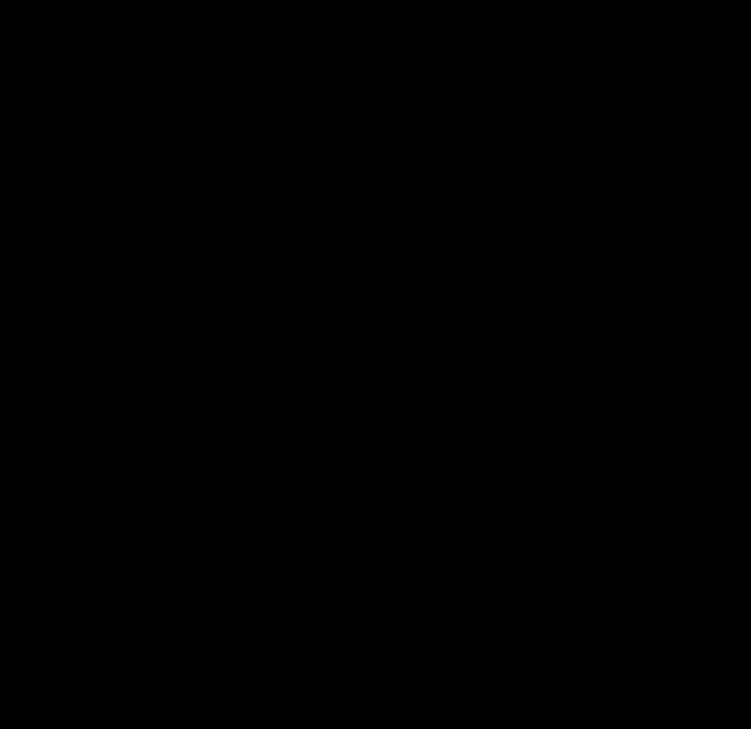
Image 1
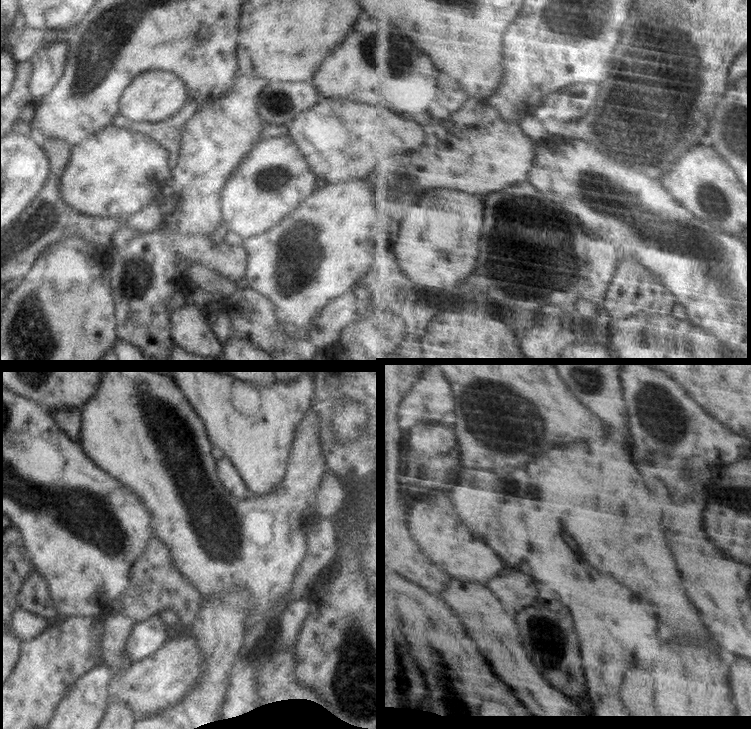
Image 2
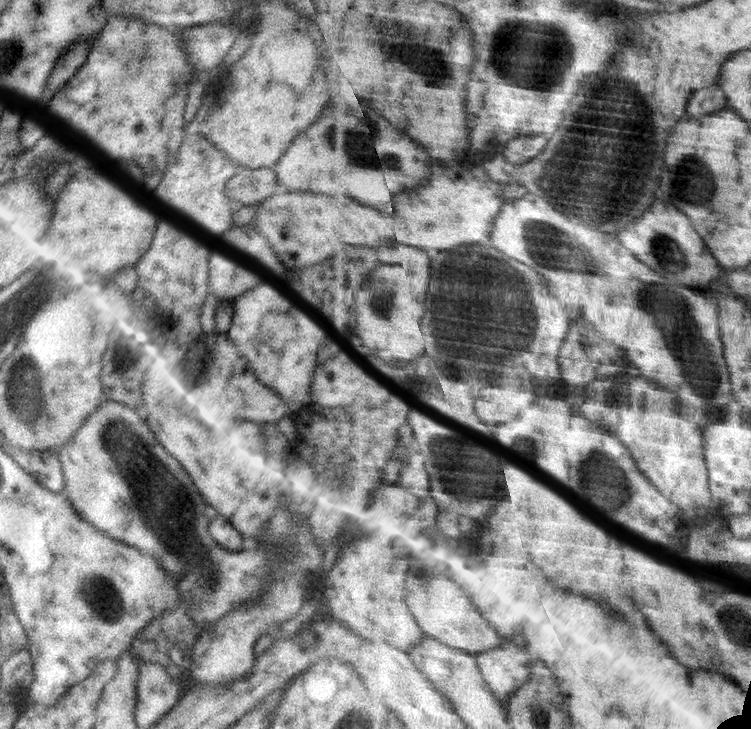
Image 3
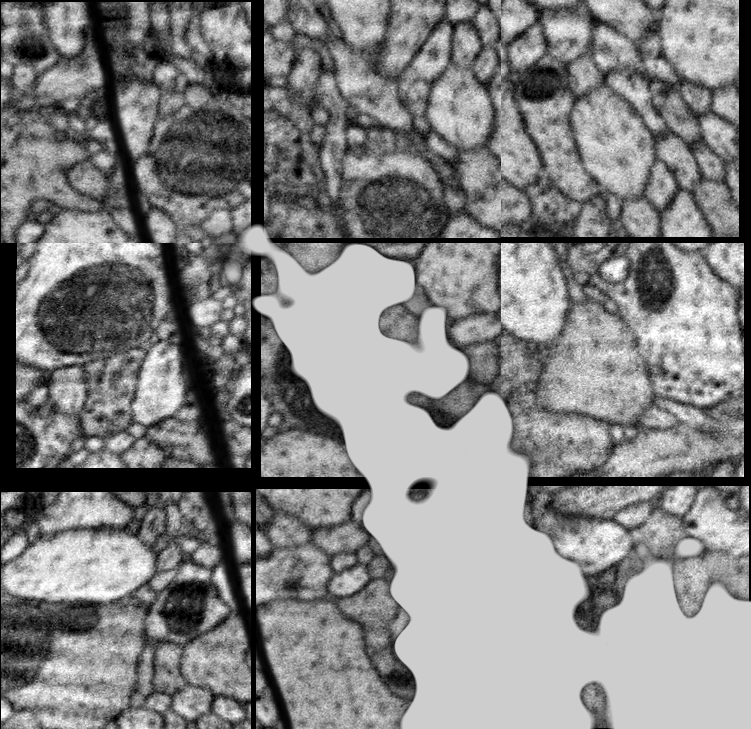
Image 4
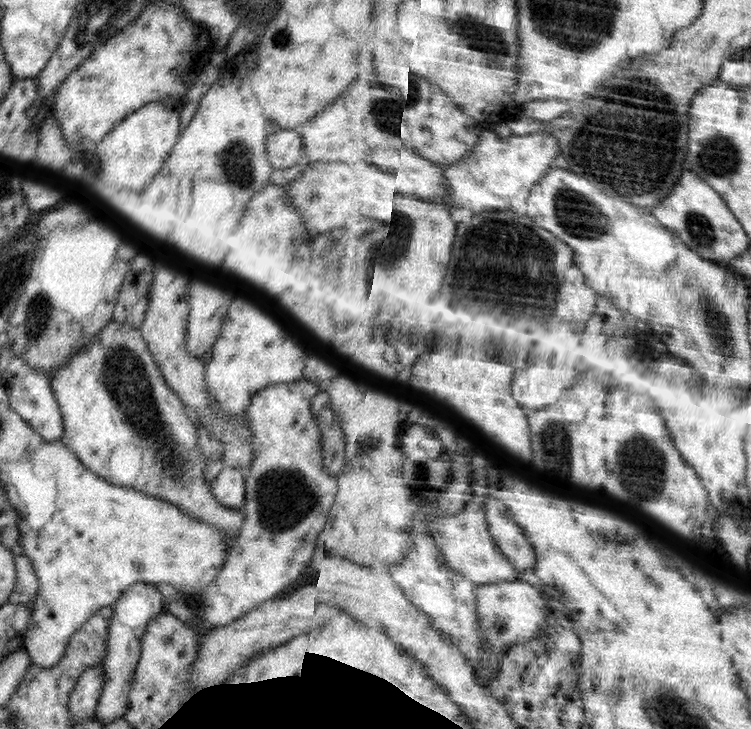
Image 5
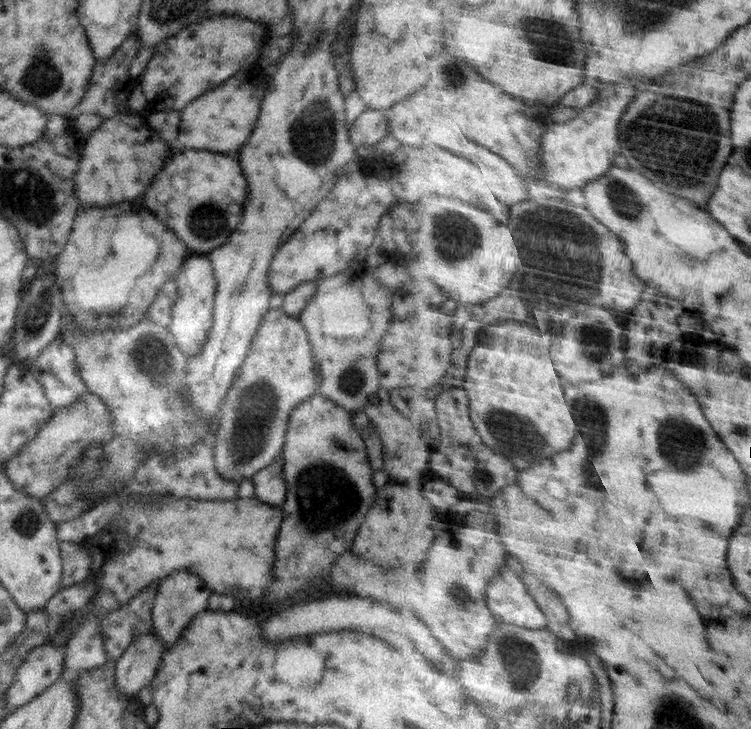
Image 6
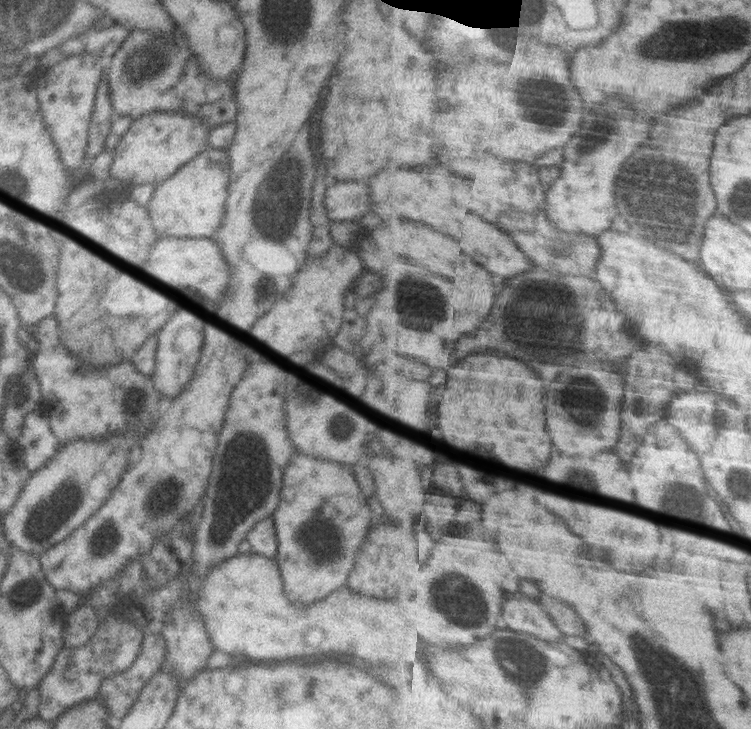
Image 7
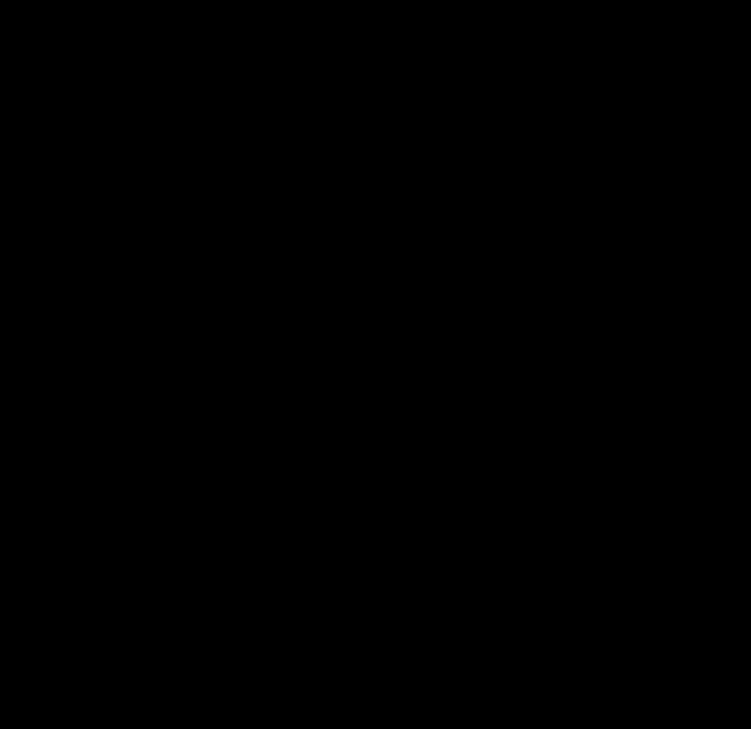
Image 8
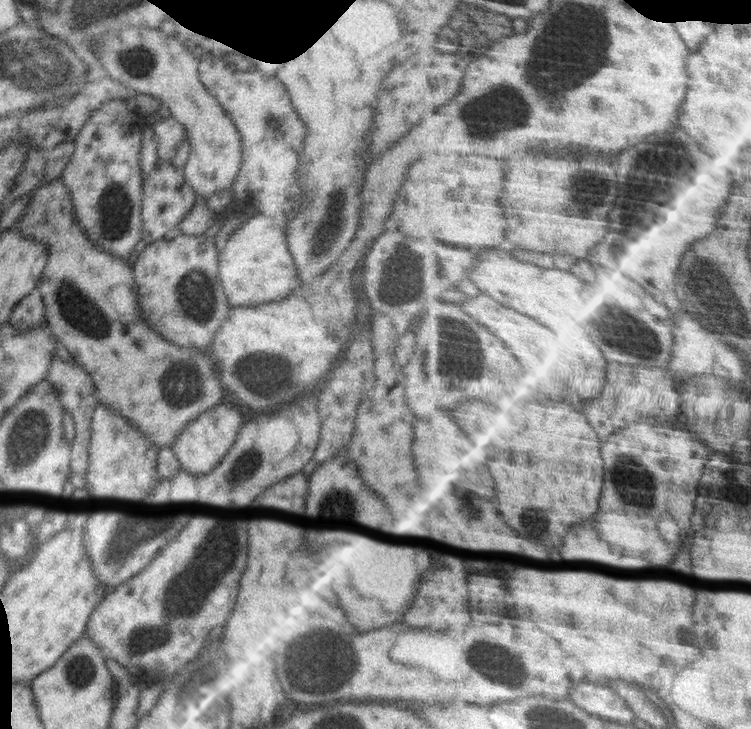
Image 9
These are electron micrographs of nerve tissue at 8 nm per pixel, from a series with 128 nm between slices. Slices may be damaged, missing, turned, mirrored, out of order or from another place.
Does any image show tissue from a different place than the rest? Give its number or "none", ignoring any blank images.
4

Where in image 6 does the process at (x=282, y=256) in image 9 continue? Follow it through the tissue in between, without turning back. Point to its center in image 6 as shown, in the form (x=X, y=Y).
(x=222, y=120)

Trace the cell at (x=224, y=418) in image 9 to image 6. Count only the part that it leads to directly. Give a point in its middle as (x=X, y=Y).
(x=192, y=318)

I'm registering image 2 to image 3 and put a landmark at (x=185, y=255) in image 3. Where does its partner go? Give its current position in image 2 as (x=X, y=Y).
(x=206, y=208)

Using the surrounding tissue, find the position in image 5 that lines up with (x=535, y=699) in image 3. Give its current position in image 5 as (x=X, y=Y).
(x=537, y=631)

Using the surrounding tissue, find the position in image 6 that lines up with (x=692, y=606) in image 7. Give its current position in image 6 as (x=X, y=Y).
(x=673, y=578)

